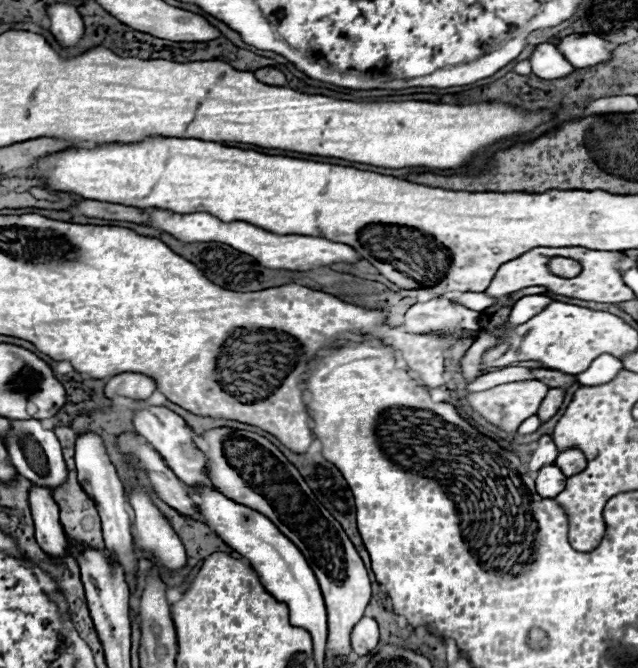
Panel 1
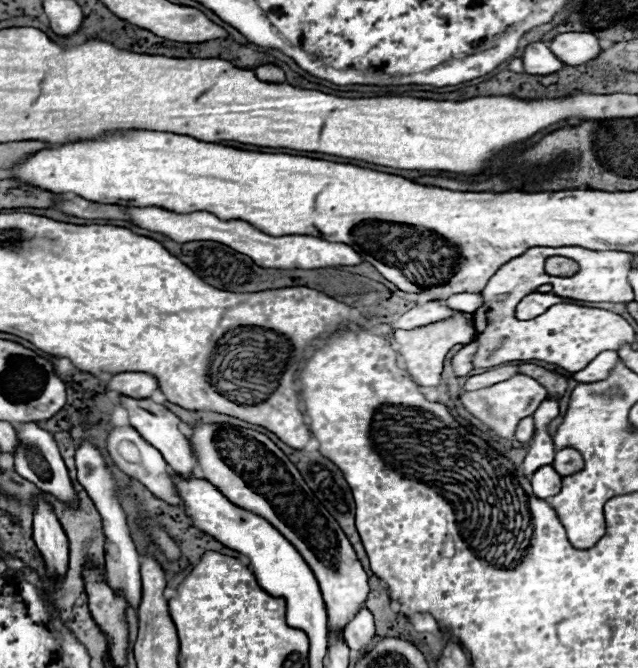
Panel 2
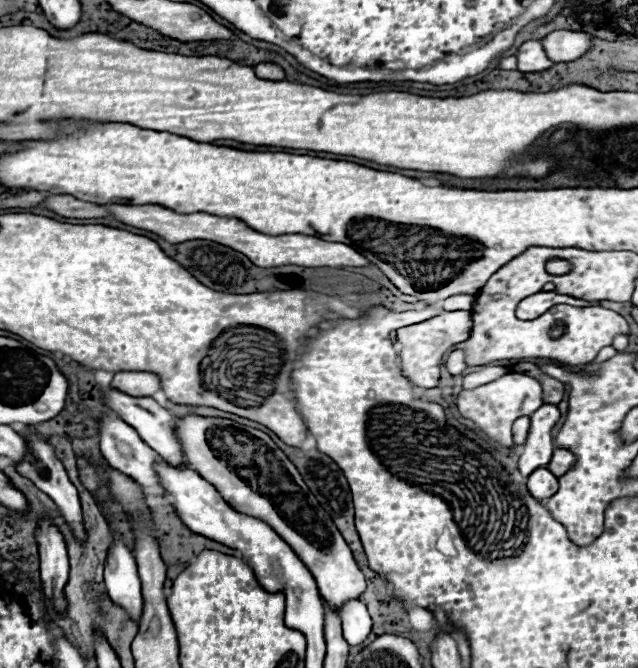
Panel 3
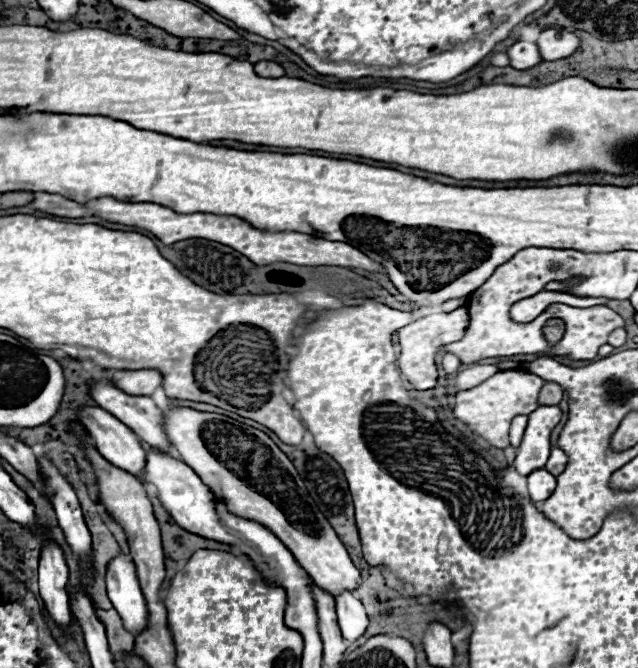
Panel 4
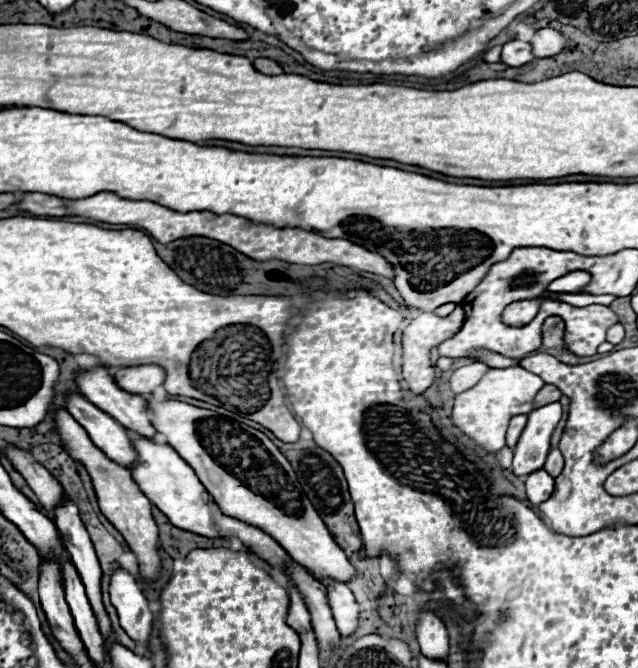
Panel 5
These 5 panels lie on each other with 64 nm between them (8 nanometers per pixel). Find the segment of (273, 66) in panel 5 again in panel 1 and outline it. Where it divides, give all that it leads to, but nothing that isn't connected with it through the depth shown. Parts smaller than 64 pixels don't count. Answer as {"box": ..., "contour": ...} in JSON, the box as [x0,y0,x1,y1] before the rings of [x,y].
{"box":[254,68,286,86],"contour":[[[260,68],[254,74],[262,84],[270,84],[270,86],[284,86],[286,84],[286,76],[276,68]]]}

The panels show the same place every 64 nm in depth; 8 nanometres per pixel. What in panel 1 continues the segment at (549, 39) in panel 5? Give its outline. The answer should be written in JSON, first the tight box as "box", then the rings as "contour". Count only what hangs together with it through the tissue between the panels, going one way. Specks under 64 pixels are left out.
{"box":[558,34,612,68],"contour":[[[596,34],[566,36],[560,40],[558,48],[574,68],[598,66],[612,58],[612,46],[606,46],[606,40],[596,38]]]}

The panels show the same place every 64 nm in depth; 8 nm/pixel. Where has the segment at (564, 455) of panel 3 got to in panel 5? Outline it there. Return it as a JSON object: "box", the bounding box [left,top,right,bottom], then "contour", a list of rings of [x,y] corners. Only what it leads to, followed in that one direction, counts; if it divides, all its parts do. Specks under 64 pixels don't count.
{"box":[544,448,564,478],"contour":[[[558,448],[550,450],[550,454],[548,454],[548,460],[546,460],[546,464],[544,464],[544,470],[546,470],[546,472],[552,476],[552,478],[556,478],[556,476],[560,474],[562,466],[564,466],[564,458],[562,458],[560,450],[558,450]]]}

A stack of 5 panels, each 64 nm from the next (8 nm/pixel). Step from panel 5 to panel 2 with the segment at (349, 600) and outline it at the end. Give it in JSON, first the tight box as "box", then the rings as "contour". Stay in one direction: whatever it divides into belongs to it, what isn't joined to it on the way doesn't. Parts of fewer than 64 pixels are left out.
{"box":[344,608,376,650],"contour":[[[362,608],[344,630],[344,640],[350,646],[350,650],[364,650],[374,636],[376,636],[374,618],[366,608]]]}

